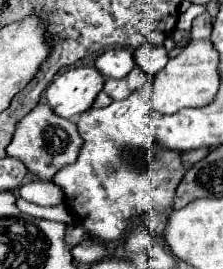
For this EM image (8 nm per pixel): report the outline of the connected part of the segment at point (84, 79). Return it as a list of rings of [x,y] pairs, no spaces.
[[[93,65],[75,67],[57,75],[47,87],[45,97],[57,115],[69,119],[85,113],[93,105],[103,83],[105,77]]]

